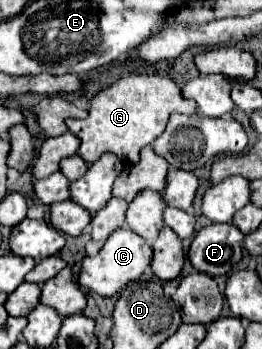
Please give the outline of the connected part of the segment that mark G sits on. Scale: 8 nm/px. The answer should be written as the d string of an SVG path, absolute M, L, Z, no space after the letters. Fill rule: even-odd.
M128 74L116 80L112 86L96 92L90 98L88 116L82 120L68 118L68 130L80 138L78 154L88 164L98 160L104 150L114 152L122 162L136 164L140 156L140 148L148 146L164 132L166 120L172 112L180 114L194 114L196 104L180 94L180 86L174 84L170 78L158 78L154 74Z

